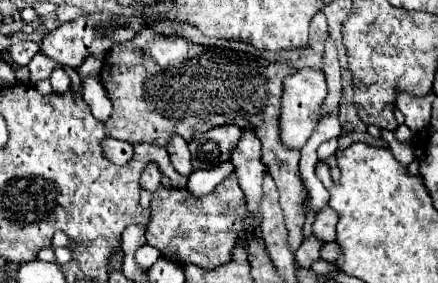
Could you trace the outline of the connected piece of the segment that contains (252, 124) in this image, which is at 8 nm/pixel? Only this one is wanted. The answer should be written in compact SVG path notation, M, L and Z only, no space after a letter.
M144 28L134 40L116 44L104 60L100 78L114 104L114 112L104 124L104 132L106 136L126 142L166 146L172 134L180 134L190 142L196 132L206 132L220 124L254 128L262 142L262 162L274 176L280 192L288 244L294 254L304 240L302 226L306 218L306 188L298 170L300 150L284 150L284 146L280 146L282 80L292 72L294 68L288 62L278 64L244 52L198 46L186 38L162 36L152 28Z

